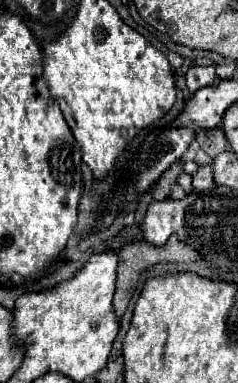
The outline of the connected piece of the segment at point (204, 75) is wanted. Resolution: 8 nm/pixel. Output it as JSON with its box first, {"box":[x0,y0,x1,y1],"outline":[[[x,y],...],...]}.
{"box":[186,66,216,94],"outline":[[[192,66],[186,72],[186,86],[194,94],[198,88],[204,88],[208,84],[214,84],[216,80],[216,68],[212,66]]]}

